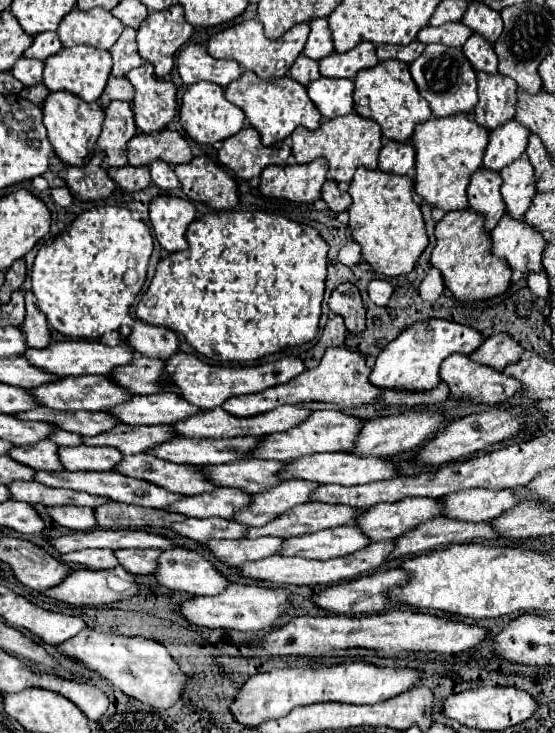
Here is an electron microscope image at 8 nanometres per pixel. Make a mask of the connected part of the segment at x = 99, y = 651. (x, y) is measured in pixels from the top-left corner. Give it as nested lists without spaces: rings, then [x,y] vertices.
[[[91,628],[75,634],[71,640],[57,646],[59,654],[83,662],[91,672],[109,680],[115,688],[119,688],[129,698],[145,702],[155,708],[169,708],[179,700],[179,694],[187,676],[179,670],[175,660],[167,654],[167,648],[159,642],[147,640],[143,636],[121,636],[121,634],[103,634]]]

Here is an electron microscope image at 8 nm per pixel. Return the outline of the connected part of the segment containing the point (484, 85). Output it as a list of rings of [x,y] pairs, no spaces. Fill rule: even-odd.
[[[477,72],[477,82],[479,82],[479,104],[473,110],[473,120],[487,130],[495,130],[515,116],[517,84],[515,84],[515,80],[511,80],[507,76],[501,76],[501,74],[491,76],[485,72]]]

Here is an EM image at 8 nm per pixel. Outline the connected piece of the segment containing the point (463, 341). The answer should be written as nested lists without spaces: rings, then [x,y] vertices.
[[[425,320],[409,326],[399,334],[397,340],[393,340],[375,360],[375,366],[371,370],[369,382],[377,388],[385,390],[407,390],[407,392],[423,392],[435,388],[439,380],[439,366],[441,362],[451,354],[471,354],[479,344],[483,342],[483,336],[463,324],[455,324],[449,320]]]

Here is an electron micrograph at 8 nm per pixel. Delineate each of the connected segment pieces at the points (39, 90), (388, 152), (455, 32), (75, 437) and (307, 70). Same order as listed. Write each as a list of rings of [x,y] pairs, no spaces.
[[[37,84],[37,86],[31,86],[31,88],[23,88],[21,98],[29,100],[29,102],[33,102],[33,104],[37,104],[37,106],[41,106],[41,104],[45,102],[45,96],[47,96],[47,94],[49,94],[49,92],[47,92],[45,84]]]
[[[393,140],[385,142],[385,146],[381,148],[381,154],[379,154],[379,170],[411,176],[413,166],[415,166],[415,150],[409,142],[405,142],[405,144],[393,142]]]
[[[451,22],[451,24],[443,24],[439,28],[433,28],[433,26],[423,28],[419,32],[417,40],[423,44],[445,44],[451,48],[461,48],[471,34],[473,34],[471,28],[467,28],[465,24]]]
[[[59,430],[59,432],[55,432],[55,436],[49,436],[49,438],[55,440],[55,444],[59,444],[59,446],[79,446],[81,444],[79,434],[71,434],[65,430]]]
[[[301,54],[301,56],[295,60],[295,64],[291,66],[289,76],[291,76],[293,80],[297,80],[299,84],[303,84],[303,86],[307,86],[309,82],[321,78],[317,62],[311,60],[311,58],[307,58],[307,56],[303,56],[303,54]]]

